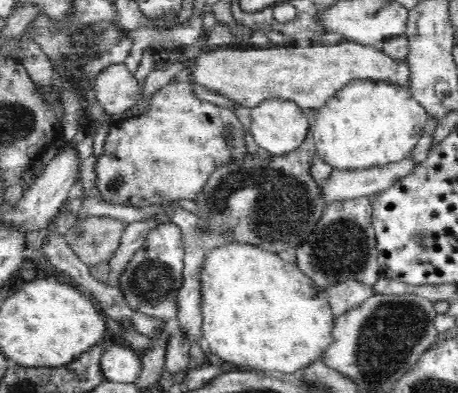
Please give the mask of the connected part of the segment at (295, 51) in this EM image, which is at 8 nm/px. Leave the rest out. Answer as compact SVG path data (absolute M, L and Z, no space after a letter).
M342 41L333 45L301 45L284 44L282 46L270 46L268 48L223 48L218 46L216 50L203 51L193 60L194 81L202 84L210 90L230 98L235 103L246 107L248 110L258 106L264 100L290 100L302 109L319 109L331 96L341 91L348 83L354 80L360 81L387 81L393 85L408 87L412 71L407 59L396 60L388 56L380 47L358 44L354 41Z

